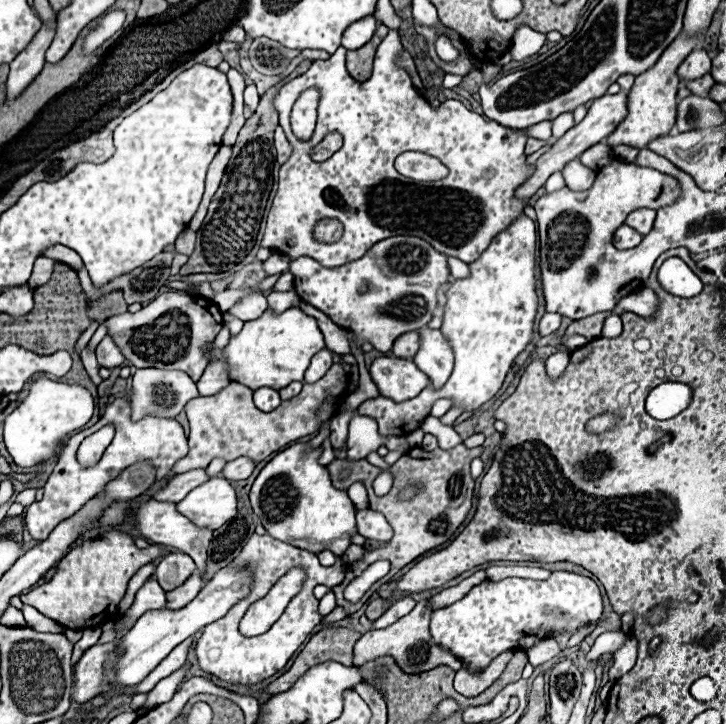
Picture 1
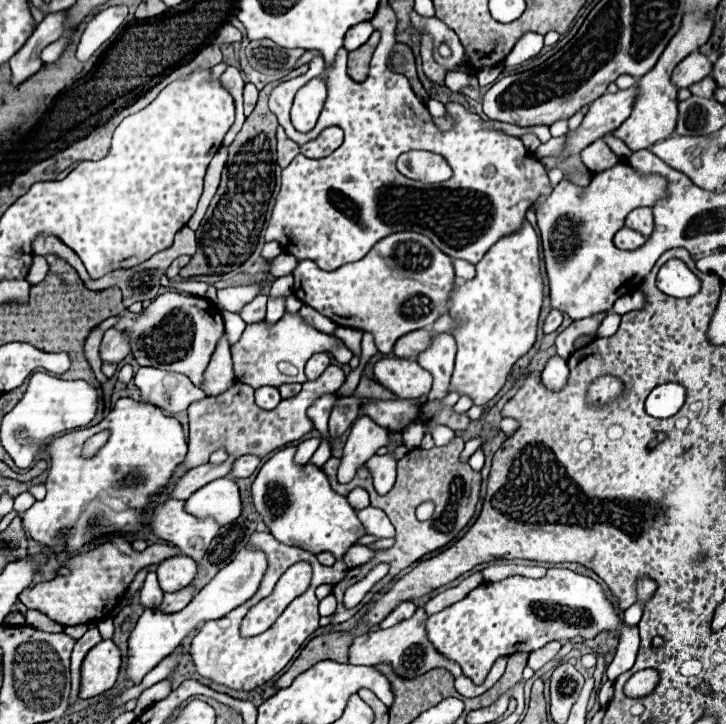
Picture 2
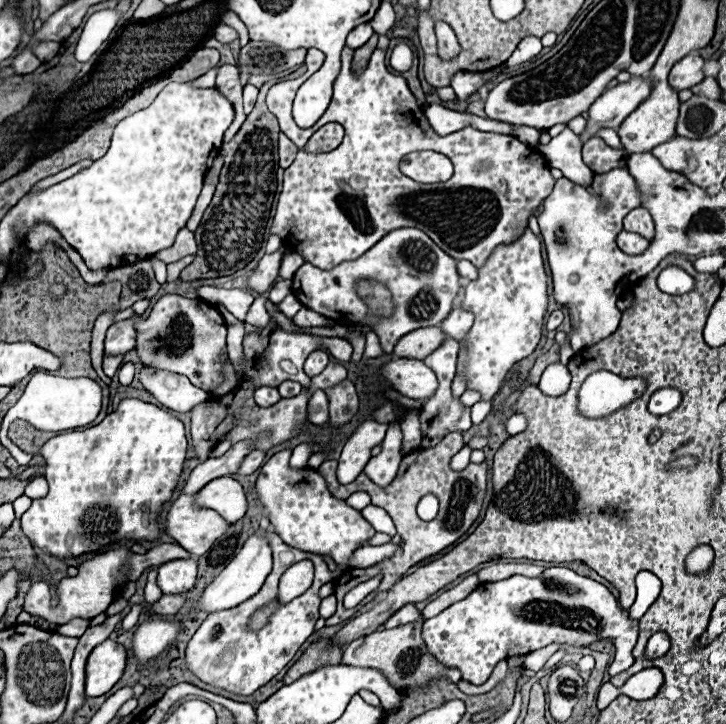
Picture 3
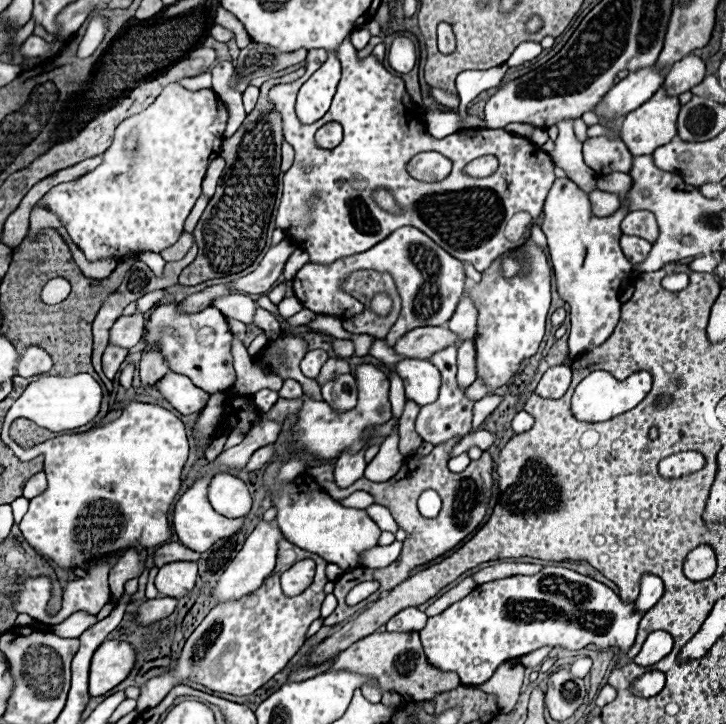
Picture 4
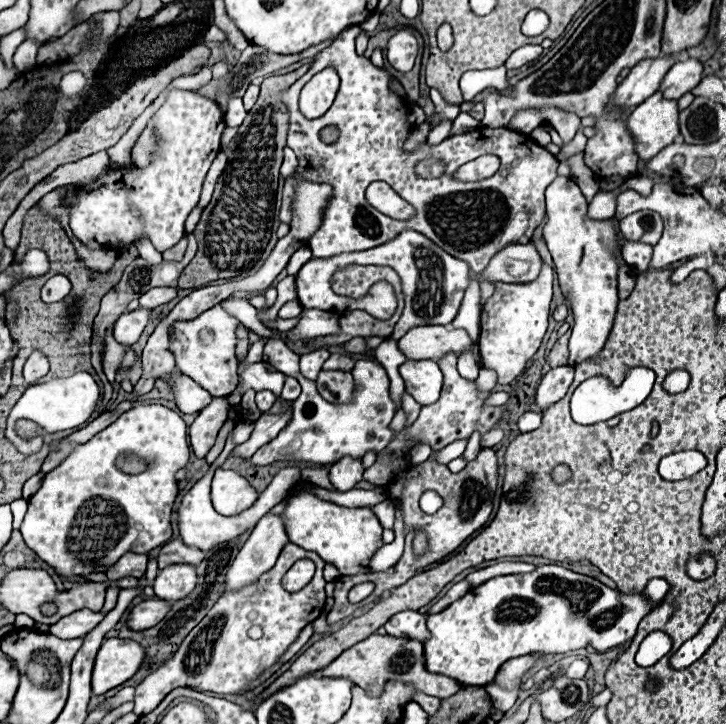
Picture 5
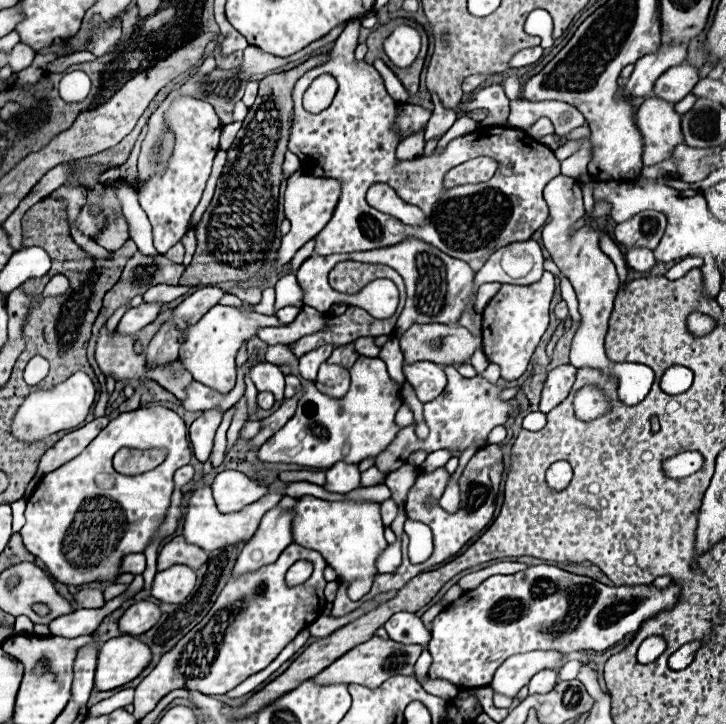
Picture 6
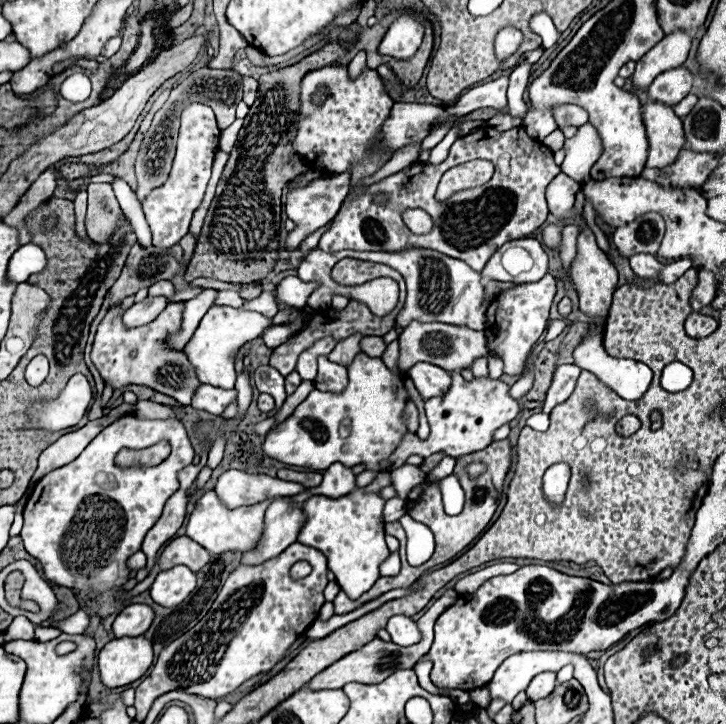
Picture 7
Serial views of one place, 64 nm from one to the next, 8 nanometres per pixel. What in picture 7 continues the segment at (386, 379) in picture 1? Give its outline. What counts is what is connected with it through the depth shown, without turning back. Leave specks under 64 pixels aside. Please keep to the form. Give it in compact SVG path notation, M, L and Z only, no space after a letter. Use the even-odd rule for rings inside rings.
M428 362L414 364L406 374L412 378L412 382L416 384L416 388L424 400L444 394L448 390L448 384L452 382L446 370L442 370L434 364L428 364Z

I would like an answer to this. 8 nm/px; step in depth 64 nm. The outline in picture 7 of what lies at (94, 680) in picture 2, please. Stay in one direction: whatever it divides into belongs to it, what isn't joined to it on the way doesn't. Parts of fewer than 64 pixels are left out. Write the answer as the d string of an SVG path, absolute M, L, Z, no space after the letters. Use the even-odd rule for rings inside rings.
M144 636L114 638L98 652L100 680L106 688L126 686L152 666L152 642Z

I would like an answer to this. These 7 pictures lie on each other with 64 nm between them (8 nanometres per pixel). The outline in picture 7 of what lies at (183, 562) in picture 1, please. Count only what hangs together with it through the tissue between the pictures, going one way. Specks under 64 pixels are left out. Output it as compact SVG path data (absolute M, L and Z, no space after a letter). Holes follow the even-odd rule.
M174 566L156 576L150 594L160 606L178 606L182 604L196 588L196 574L186 566Z

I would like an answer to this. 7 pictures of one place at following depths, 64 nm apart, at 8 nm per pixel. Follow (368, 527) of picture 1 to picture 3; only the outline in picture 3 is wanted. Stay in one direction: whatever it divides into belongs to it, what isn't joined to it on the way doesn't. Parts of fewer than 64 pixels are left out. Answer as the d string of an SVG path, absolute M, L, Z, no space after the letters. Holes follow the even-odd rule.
M366 506L360 510L360 514L364 516L364 520L376 530L376 532L382 532L382 534L388 534L388 536L394 536L396 534L396 528L394 528L394 522L392 518L388 516L388 512L384 508L378 508L378 506Z

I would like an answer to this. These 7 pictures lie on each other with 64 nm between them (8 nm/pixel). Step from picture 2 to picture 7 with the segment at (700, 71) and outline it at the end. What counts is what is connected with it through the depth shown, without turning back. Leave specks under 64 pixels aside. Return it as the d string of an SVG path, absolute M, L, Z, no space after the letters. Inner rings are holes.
M684 66L672 68L656 76L656 80L648 88L648 96L650 100L676 106L690 92L692 82L694 82L694 74L688 68Z

